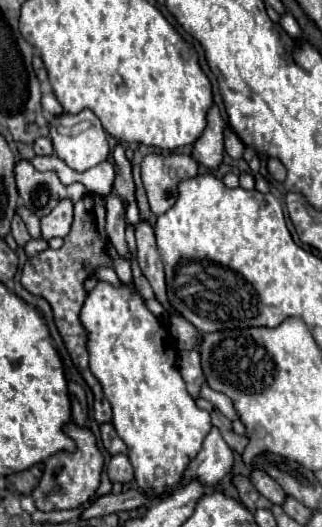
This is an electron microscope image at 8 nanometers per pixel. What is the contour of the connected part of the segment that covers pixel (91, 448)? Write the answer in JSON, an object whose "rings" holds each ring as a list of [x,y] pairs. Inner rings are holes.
{"rings":[[[73,421],[67,423],[65,433],[75,439],[77,451],[75,453],[67,453],[67,451],[59,451],[55,455],[51,455],[45,461],[45,471],[43,477],[37,485],[37,489],[31,493],[35,507],[39,511],[53,511],[53,509],[75,509],[81,507],[83,503],[87,503],[97,487],[99,487],[99,479],[101,479],[101,471],[103,471],[103,455],[97,449],[95,437],[87,427],[77,427]]]}

